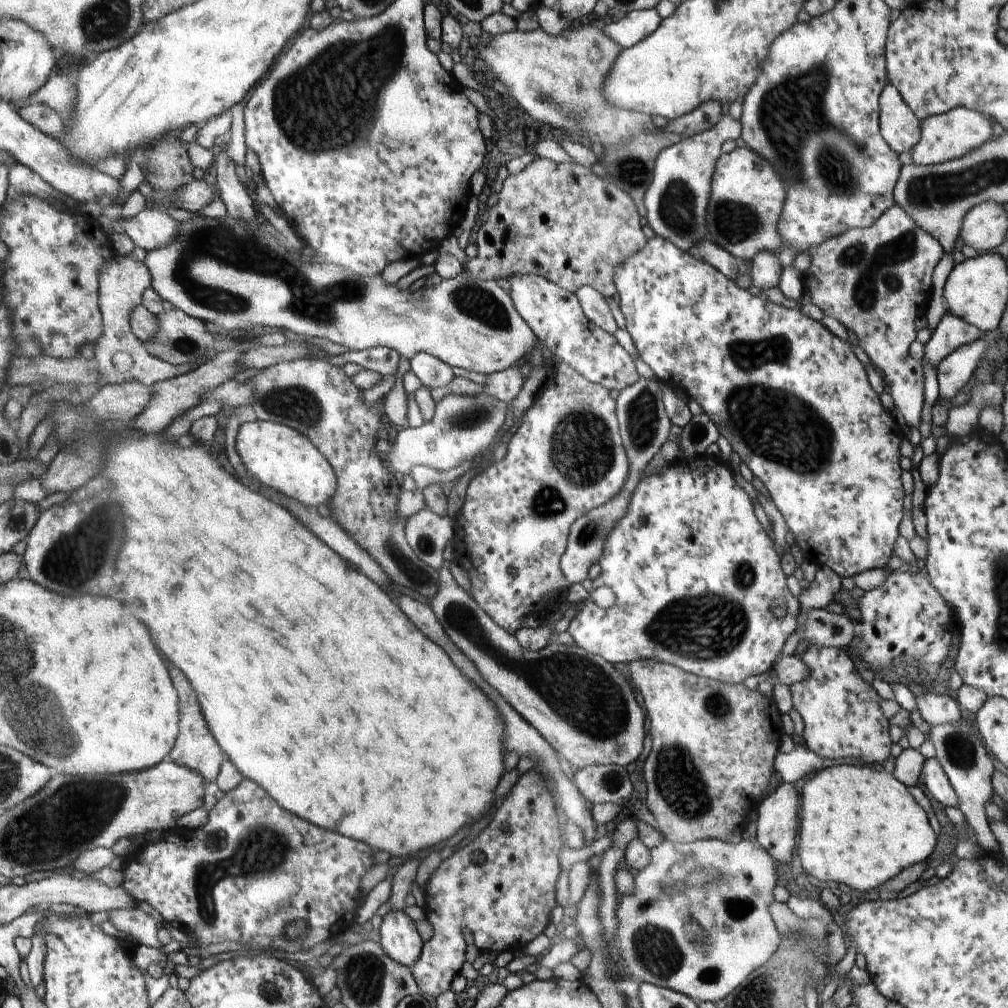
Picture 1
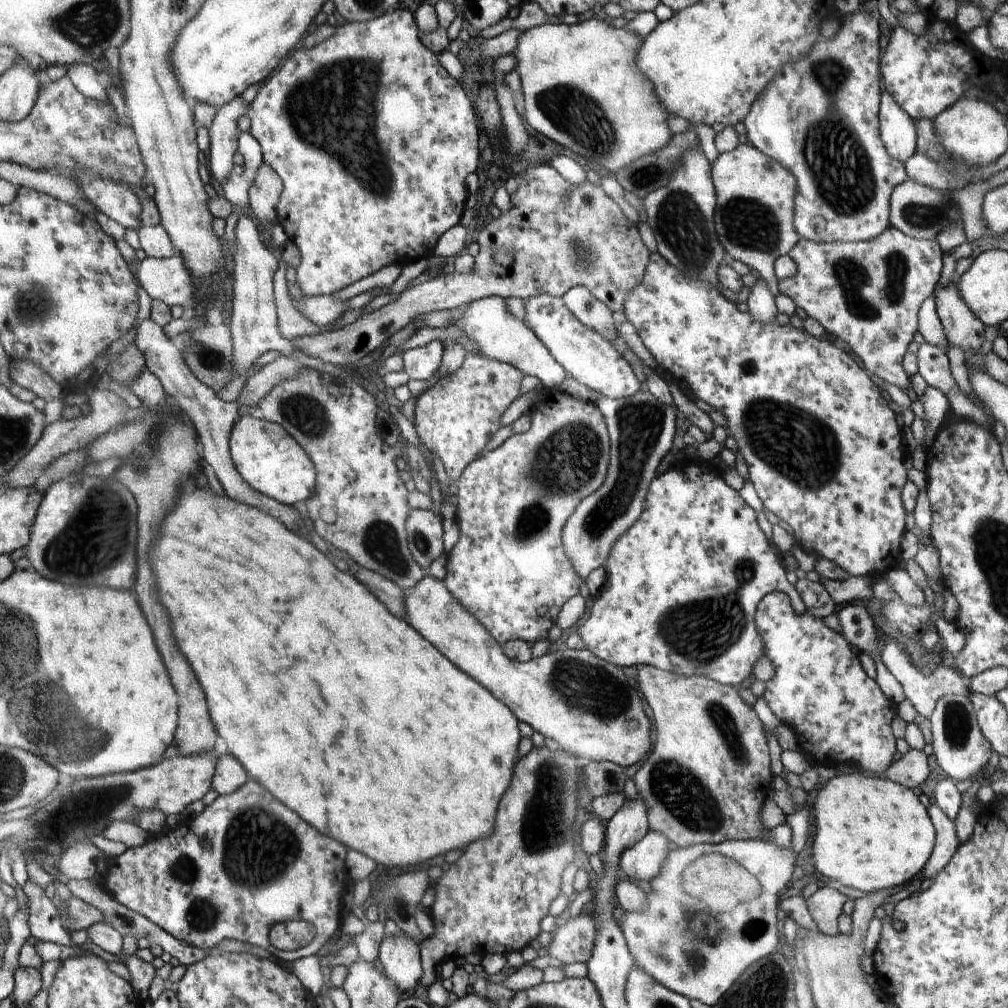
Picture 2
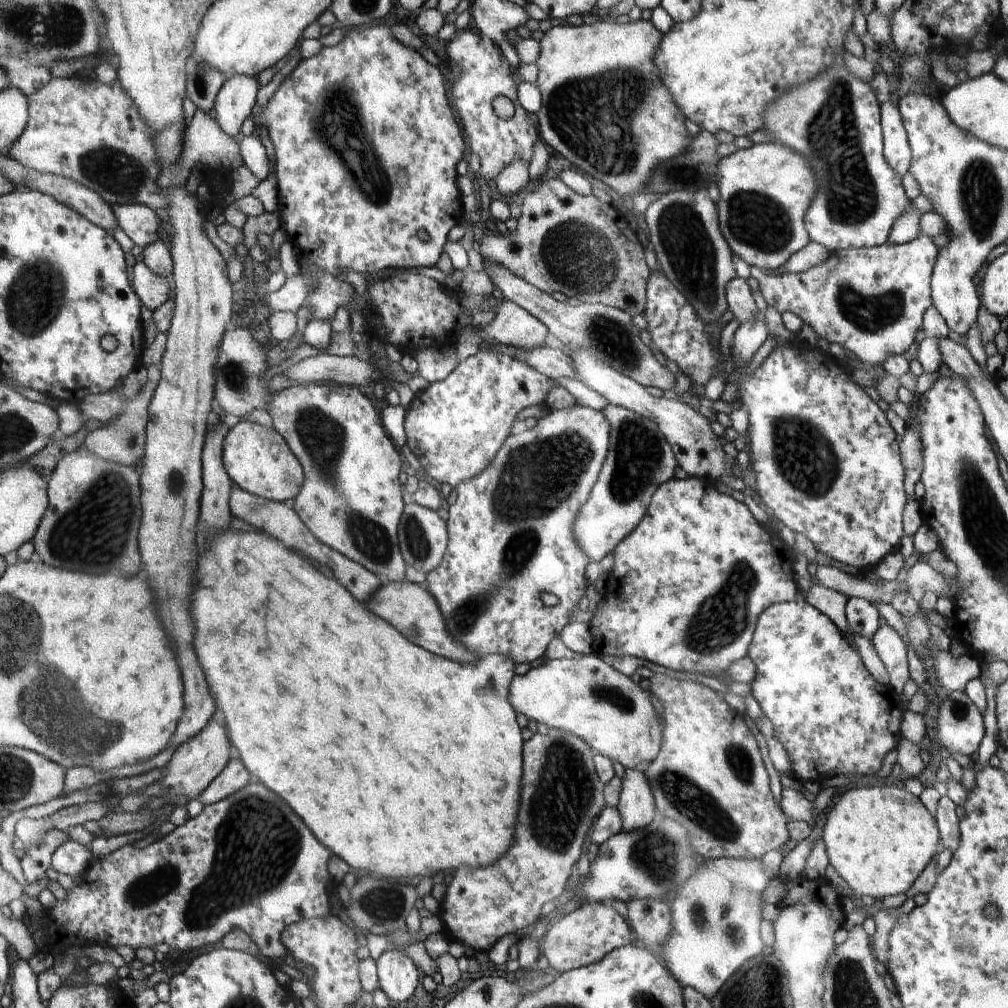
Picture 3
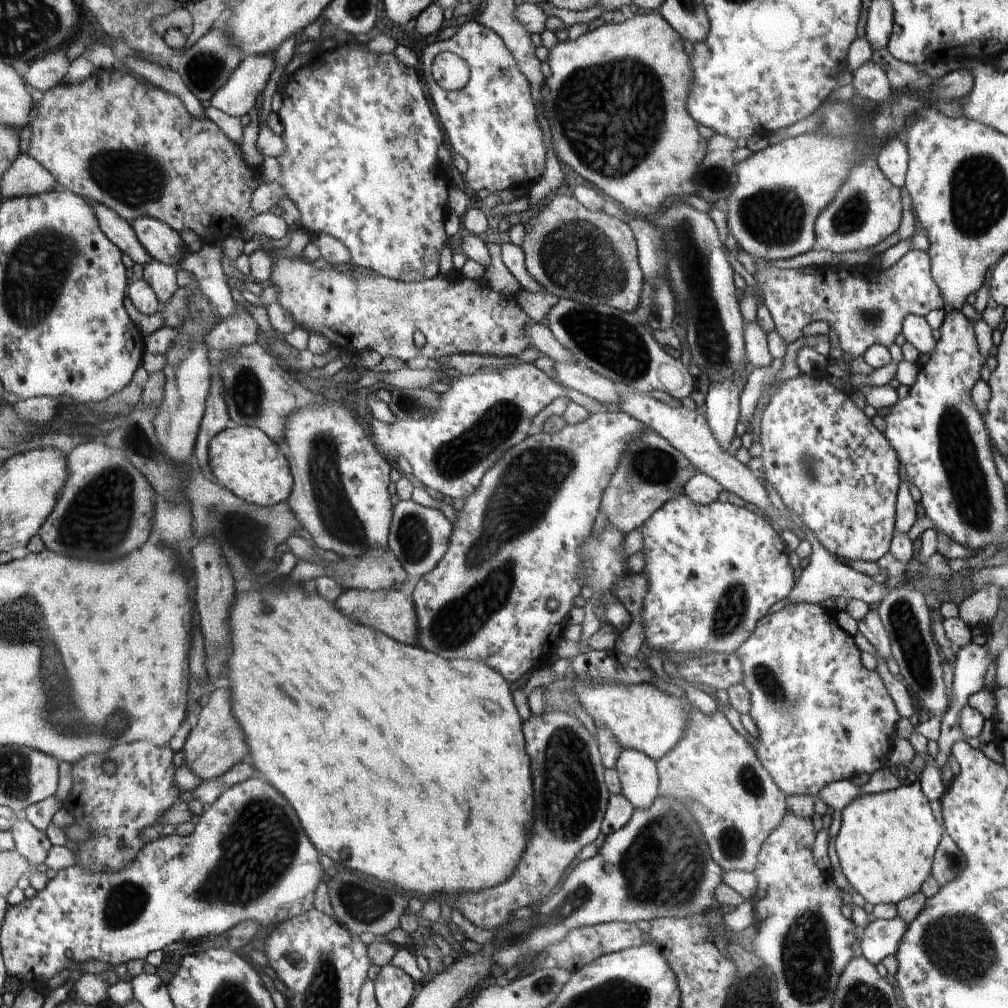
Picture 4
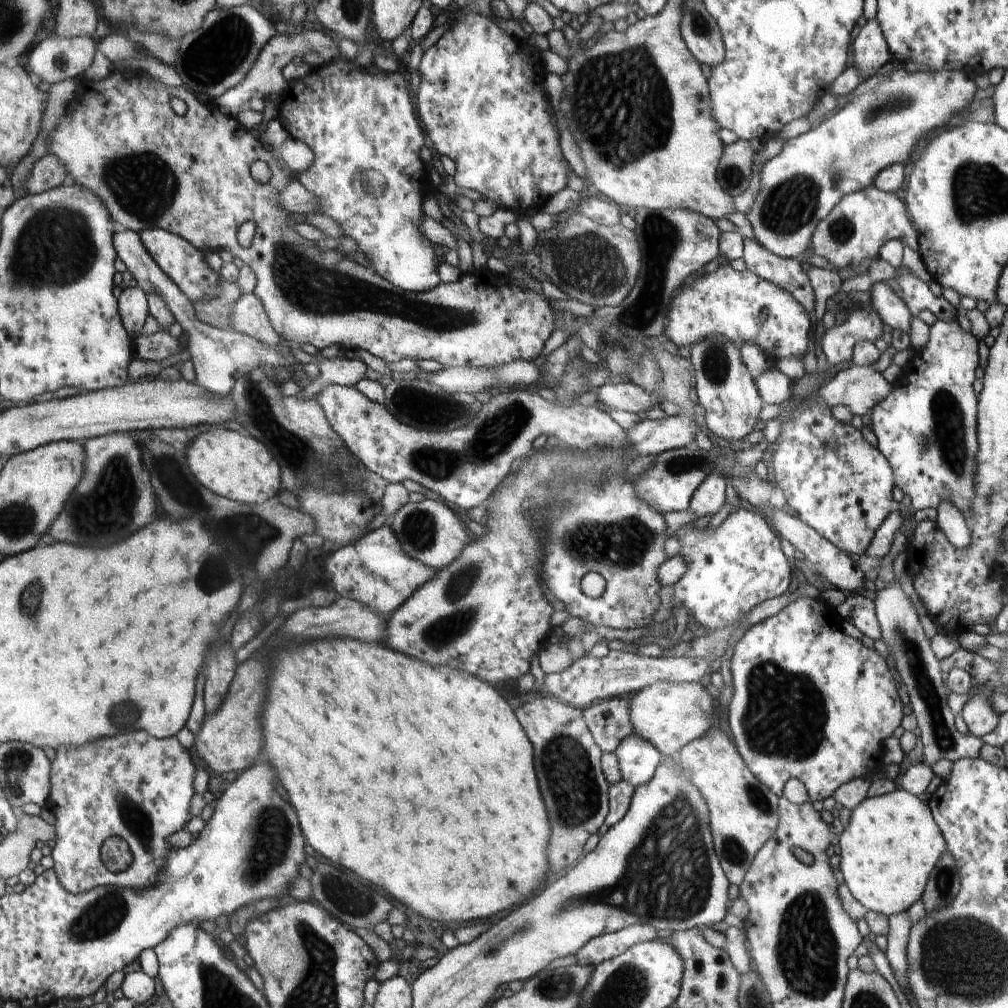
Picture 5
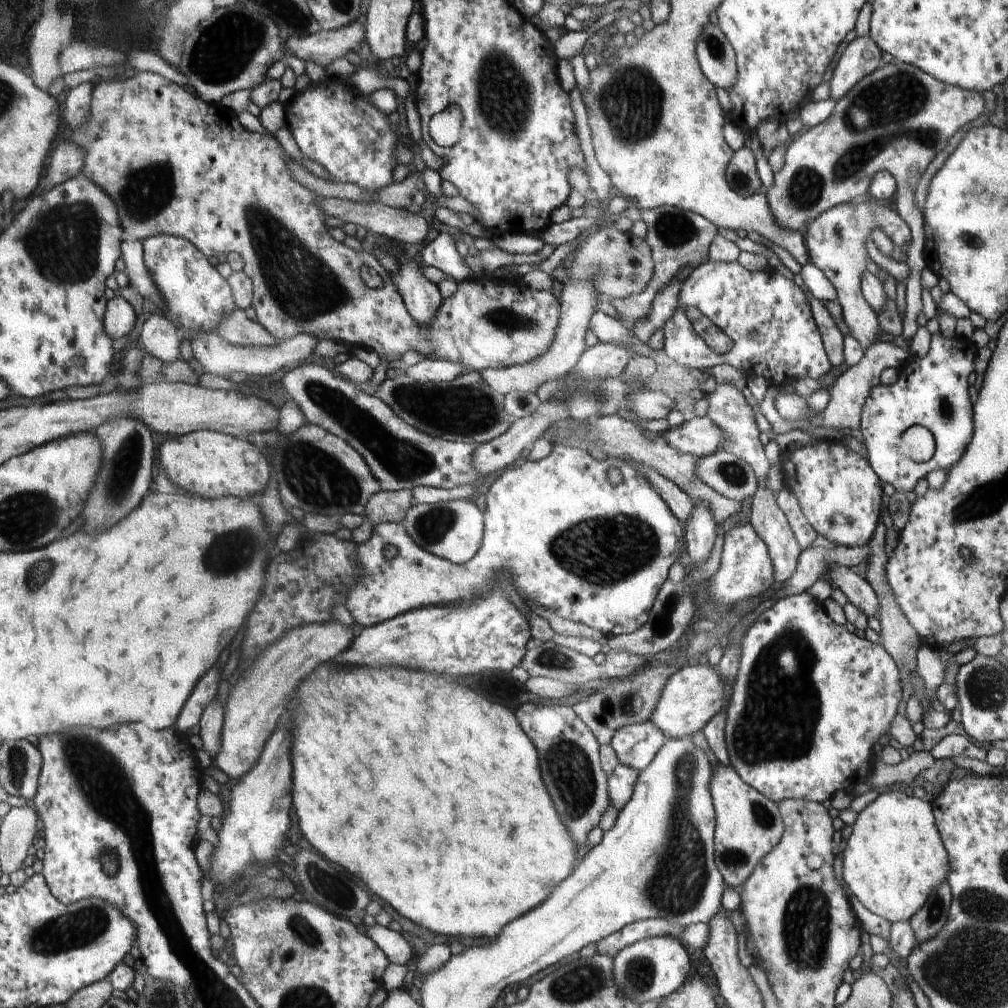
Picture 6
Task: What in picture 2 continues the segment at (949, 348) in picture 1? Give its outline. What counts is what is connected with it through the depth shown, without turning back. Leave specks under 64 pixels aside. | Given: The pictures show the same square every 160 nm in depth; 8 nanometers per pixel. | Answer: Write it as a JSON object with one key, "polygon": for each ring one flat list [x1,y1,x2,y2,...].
{"polygon":[[953,278,948,285,937,288,933,295,939,319,951,346,958,346,964,351,978,350,986,335,984,333,985,326,975,316,974,311,966,304,966,301,963,301,959,286,956,284,956,278]]}

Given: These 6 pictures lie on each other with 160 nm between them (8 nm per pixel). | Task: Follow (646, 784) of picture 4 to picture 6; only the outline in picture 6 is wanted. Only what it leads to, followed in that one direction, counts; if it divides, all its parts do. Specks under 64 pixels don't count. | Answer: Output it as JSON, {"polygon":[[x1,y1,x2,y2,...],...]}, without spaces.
{"polygon":[[648,719,618,727,609,743,620,763,641,772,653,761,667,739,654,722]]}

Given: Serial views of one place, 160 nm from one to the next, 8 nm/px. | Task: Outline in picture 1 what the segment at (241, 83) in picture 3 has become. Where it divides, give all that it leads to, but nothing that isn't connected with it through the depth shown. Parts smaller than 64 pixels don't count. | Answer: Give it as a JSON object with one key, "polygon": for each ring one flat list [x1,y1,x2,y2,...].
{"polygon":[[225,149,214,157,214,168,216,168,216,180,214,186,219,191,227,208,227,214,236,218,242,218,247,223,257,220,254,202,250,199,246,187,240,183,234,169,234,161,226,155]]}

